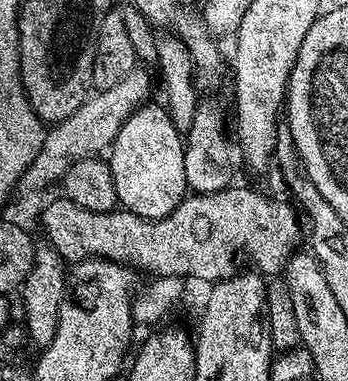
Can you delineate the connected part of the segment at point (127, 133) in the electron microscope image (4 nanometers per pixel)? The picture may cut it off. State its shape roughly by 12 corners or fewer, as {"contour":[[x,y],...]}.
{"contour":[[140,106],[107,151],[118,203],[165,218],[187,197],[186,143]]}

